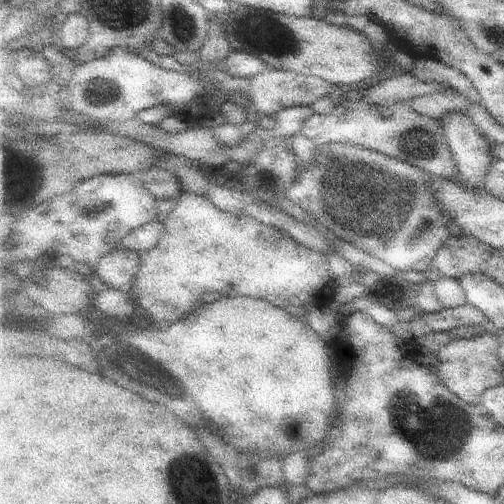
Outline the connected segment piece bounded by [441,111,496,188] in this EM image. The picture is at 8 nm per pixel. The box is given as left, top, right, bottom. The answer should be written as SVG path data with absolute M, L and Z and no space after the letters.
M452 111L445 114L441 123L459 168L458 179L470 188L484 187L488 171L496 159L489 142L486 141L486 136L482 134L481 130L478 130L470 115L462 111Z

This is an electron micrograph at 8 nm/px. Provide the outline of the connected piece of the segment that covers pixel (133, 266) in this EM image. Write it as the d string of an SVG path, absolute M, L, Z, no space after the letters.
M114 249L99 260L94 275L110 289L132 293L133 280L140 265L141 258L137 250Z

